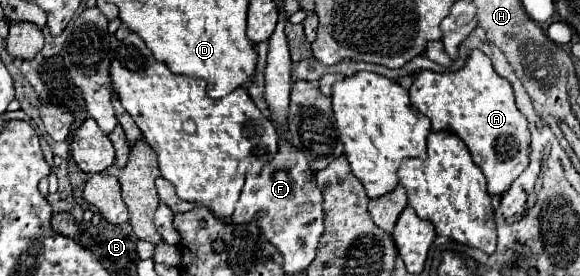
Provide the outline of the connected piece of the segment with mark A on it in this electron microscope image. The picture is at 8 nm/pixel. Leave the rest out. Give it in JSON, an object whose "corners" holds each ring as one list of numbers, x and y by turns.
{"corners":[[479,50,471,52,459,72,419,72,409,96,413,106,431,120,433,132,453,132,465,142,473,162,487,178,489,194,505,194,509,184,513,184,525,166,529,166,531,132,527,118,515,106,511,84,495,74,489,58]]}

